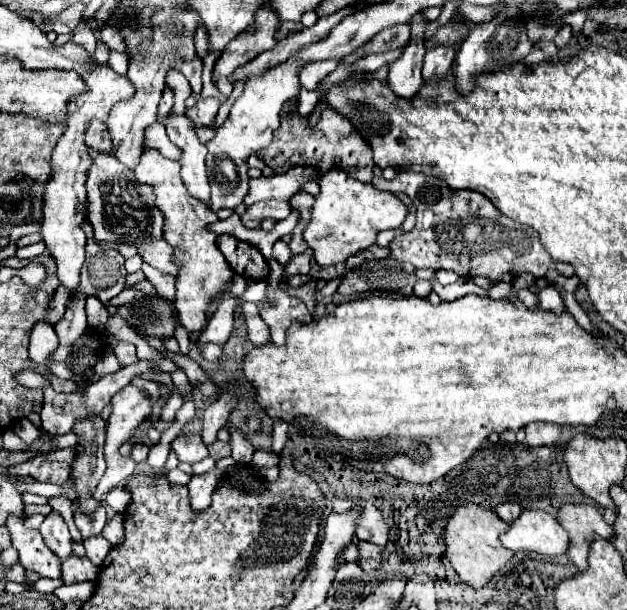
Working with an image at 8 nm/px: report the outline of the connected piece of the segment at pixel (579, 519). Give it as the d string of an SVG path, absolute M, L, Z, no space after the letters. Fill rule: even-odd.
M561 504L557 520L569 534L569 550L567 550L569 560L577 566L577 570L585 570L591 534L597 532L599 536L609 538L611 526L591 504Z

